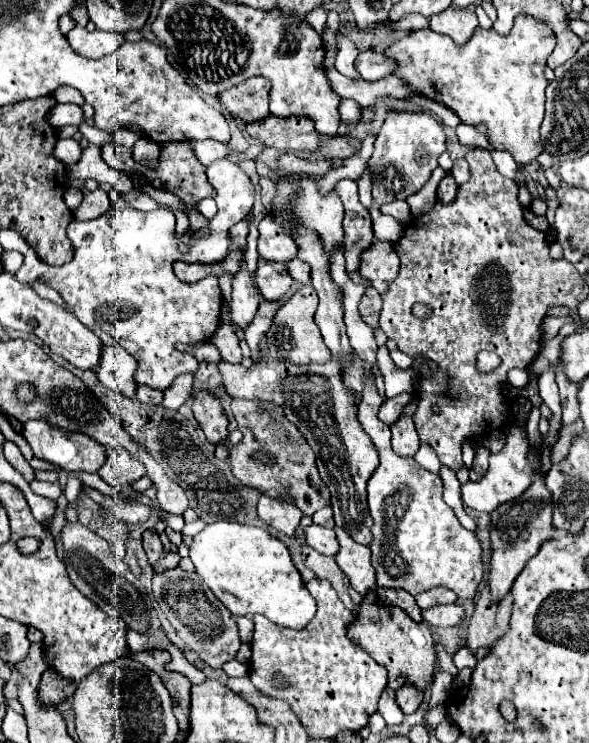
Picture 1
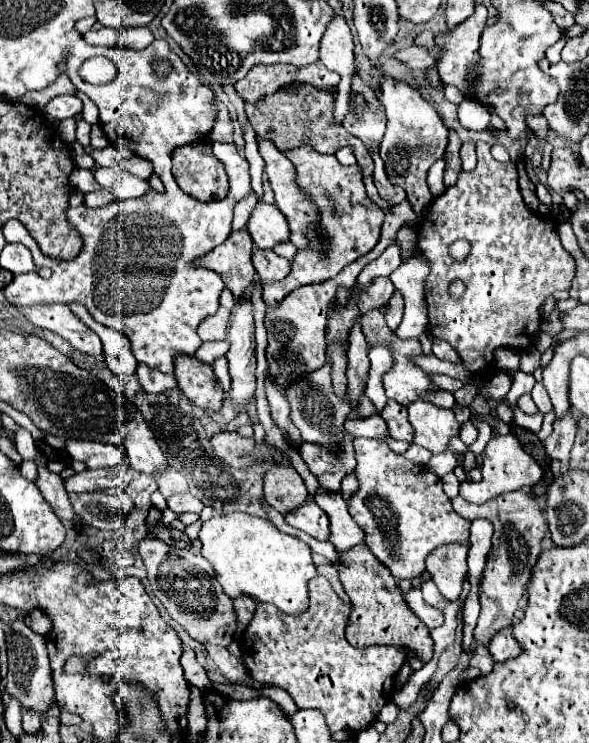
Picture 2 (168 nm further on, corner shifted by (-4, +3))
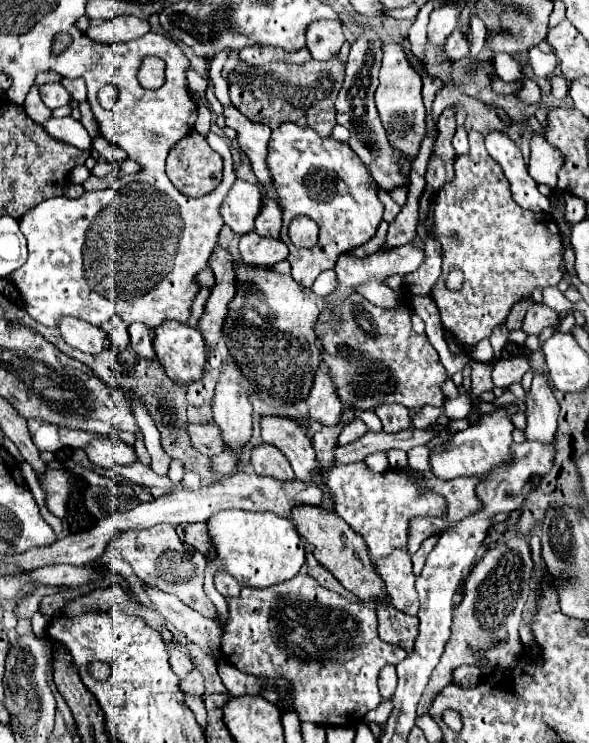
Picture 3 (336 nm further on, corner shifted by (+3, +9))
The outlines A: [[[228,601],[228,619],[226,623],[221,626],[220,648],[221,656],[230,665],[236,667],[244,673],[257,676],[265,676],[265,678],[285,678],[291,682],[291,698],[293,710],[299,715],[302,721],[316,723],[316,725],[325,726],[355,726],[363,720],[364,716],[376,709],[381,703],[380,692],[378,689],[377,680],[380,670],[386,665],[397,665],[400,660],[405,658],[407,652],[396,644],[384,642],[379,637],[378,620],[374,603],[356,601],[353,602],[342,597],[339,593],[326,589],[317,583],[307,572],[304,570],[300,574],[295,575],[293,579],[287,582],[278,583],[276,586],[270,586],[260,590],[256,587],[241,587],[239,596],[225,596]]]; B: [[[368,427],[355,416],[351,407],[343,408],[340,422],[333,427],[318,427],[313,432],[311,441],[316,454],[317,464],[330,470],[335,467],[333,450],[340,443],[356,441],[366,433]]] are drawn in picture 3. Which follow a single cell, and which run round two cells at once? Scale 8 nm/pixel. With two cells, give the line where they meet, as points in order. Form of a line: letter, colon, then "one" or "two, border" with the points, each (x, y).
A: one
B: two, border (355, 418), (350, 420), (340, 430), (337, 437), (339, 443)

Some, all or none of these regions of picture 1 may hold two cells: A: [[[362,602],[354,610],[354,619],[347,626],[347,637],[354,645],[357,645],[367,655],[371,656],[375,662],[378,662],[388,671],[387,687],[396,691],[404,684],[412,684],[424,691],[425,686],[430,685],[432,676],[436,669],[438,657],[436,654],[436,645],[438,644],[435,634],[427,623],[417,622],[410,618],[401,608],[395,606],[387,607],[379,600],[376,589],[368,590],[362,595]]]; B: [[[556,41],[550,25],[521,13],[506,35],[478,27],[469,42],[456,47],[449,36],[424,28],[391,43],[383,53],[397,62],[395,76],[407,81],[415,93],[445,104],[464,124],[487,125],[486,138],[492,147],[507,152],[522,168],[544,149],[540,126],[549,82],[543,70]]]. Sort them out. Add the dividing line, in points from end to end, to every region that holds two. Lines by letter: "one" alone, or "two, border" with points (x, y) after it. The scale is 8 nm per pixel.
A: one
B: one

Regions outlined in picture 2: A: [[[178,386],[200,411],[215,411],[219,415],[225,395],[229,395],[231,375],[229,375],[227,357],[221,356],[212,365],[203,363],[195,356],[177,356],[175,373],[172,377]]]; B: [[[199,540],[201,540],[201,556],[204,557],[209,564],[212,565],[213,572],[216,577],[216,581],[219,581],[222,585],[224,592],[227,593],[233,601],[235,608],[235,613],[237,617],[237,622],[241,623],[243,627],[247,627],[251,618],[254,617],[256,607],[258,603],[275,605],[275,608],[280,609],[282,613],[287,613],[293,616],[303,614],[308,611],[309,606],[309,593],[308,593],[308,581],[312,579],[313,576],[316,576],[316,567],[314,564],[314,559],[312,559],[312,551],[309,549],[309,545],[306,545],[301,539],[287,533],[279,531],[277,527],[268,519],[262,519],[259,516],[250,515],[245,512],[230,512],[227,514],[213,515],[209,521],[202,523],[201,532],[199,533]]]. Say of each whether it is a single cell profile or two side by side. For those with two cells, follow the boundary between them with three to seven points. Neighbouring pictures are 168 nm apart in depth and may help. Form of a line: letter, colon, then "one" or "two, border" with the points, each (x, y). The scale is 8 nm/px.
A: two, border (212, 365), (214, 377), (225, 394)
B: two, border (232, 600), (236, 596), (246, 595), (250, 596), (257, 603)

